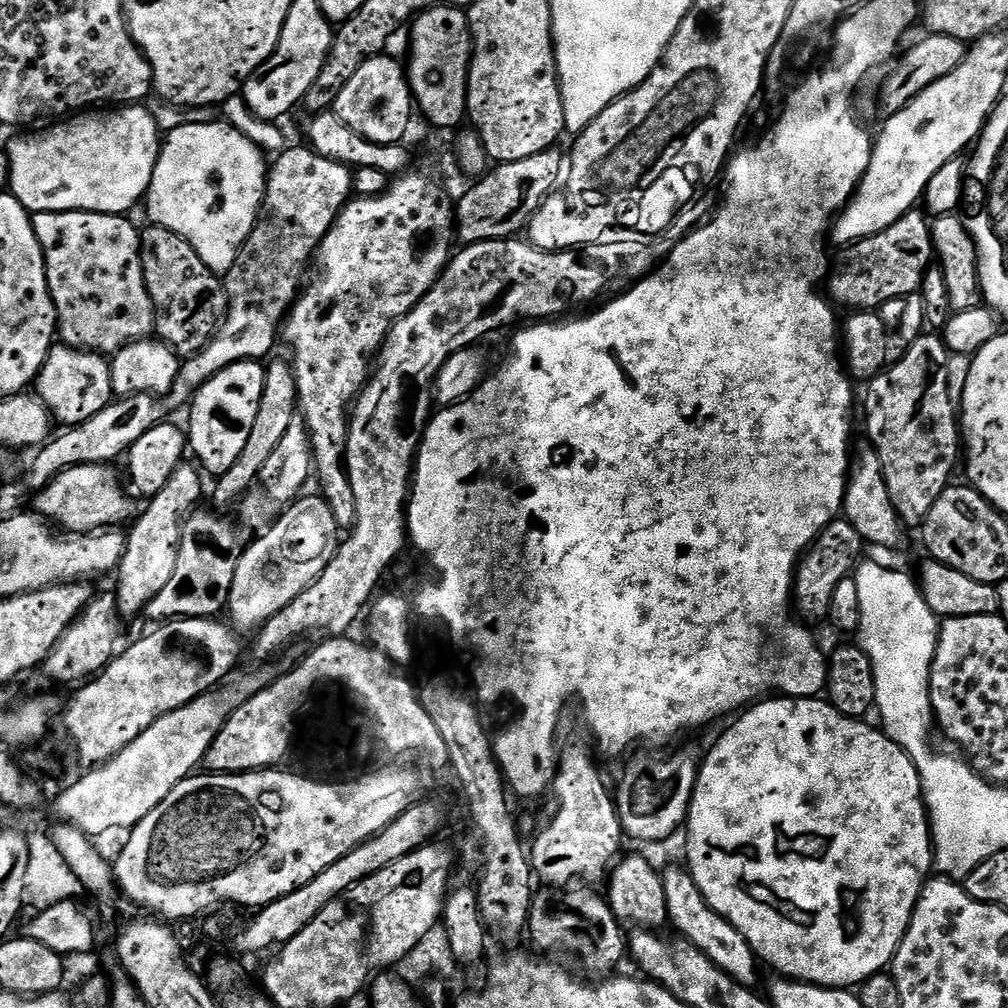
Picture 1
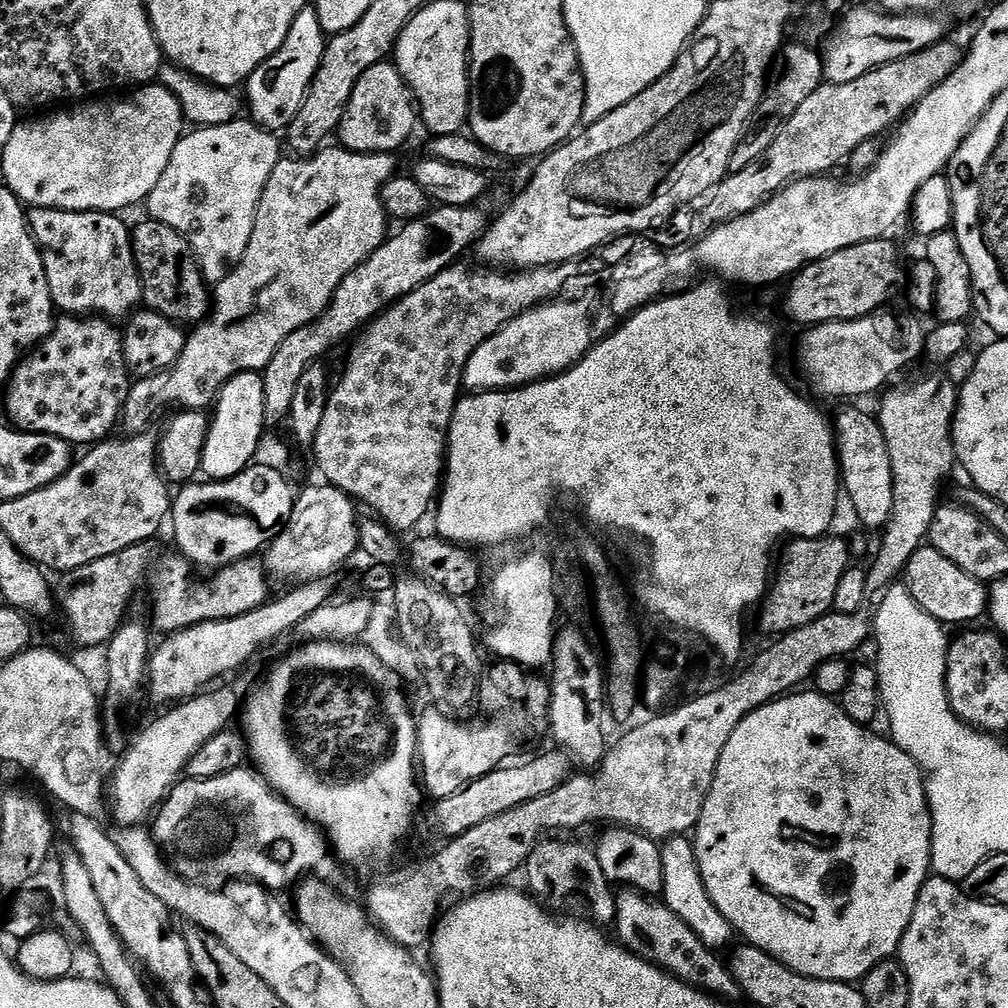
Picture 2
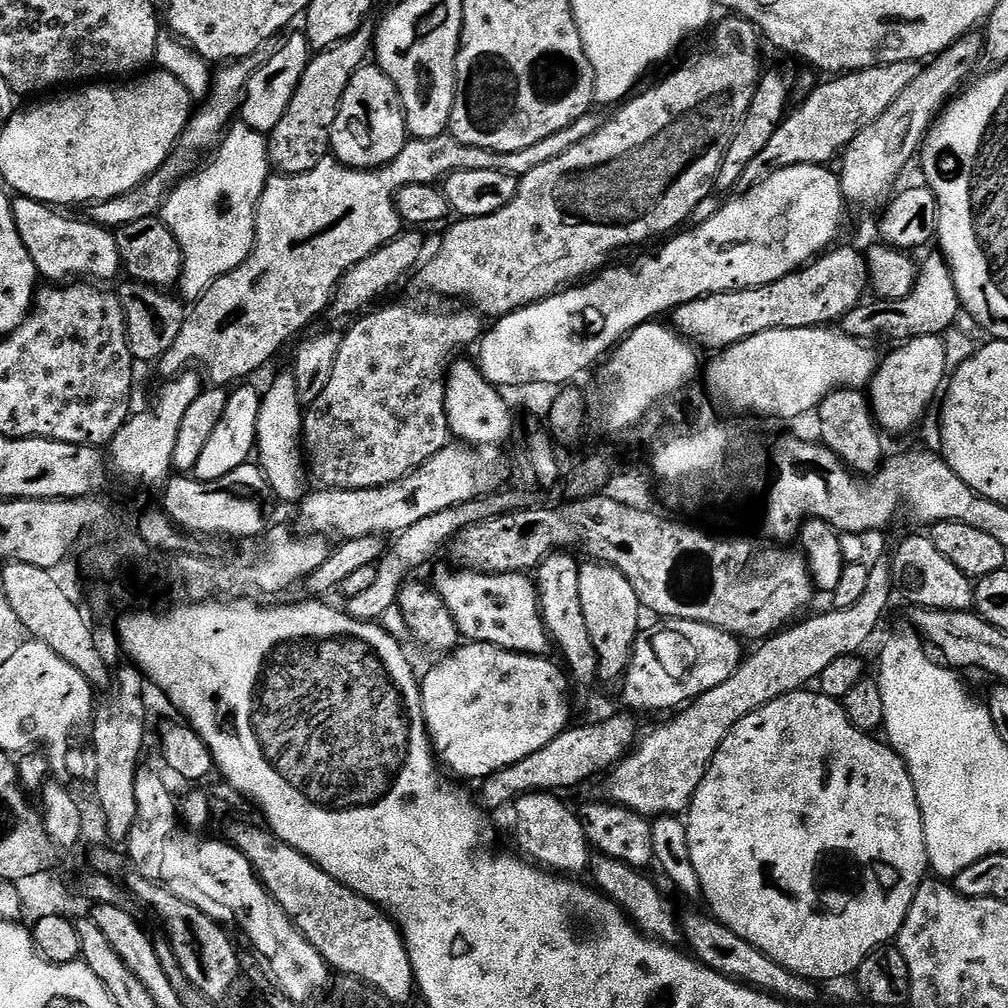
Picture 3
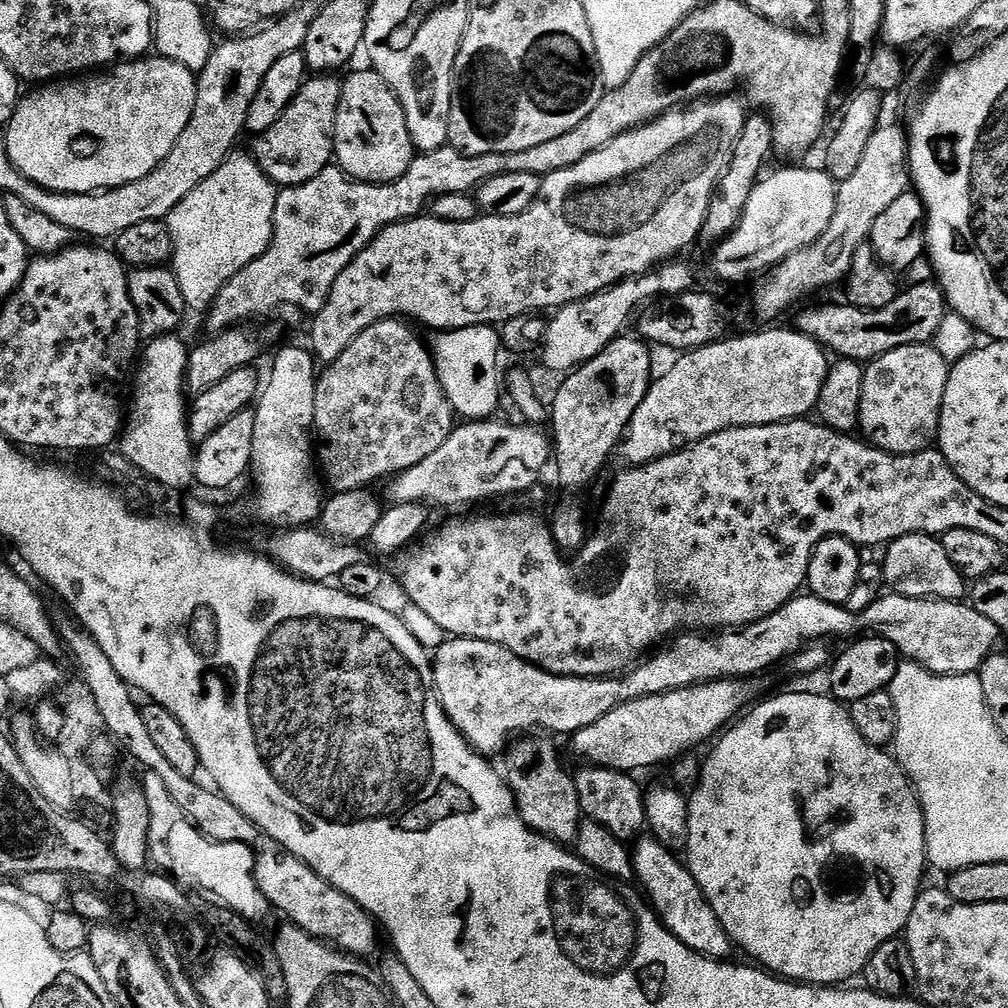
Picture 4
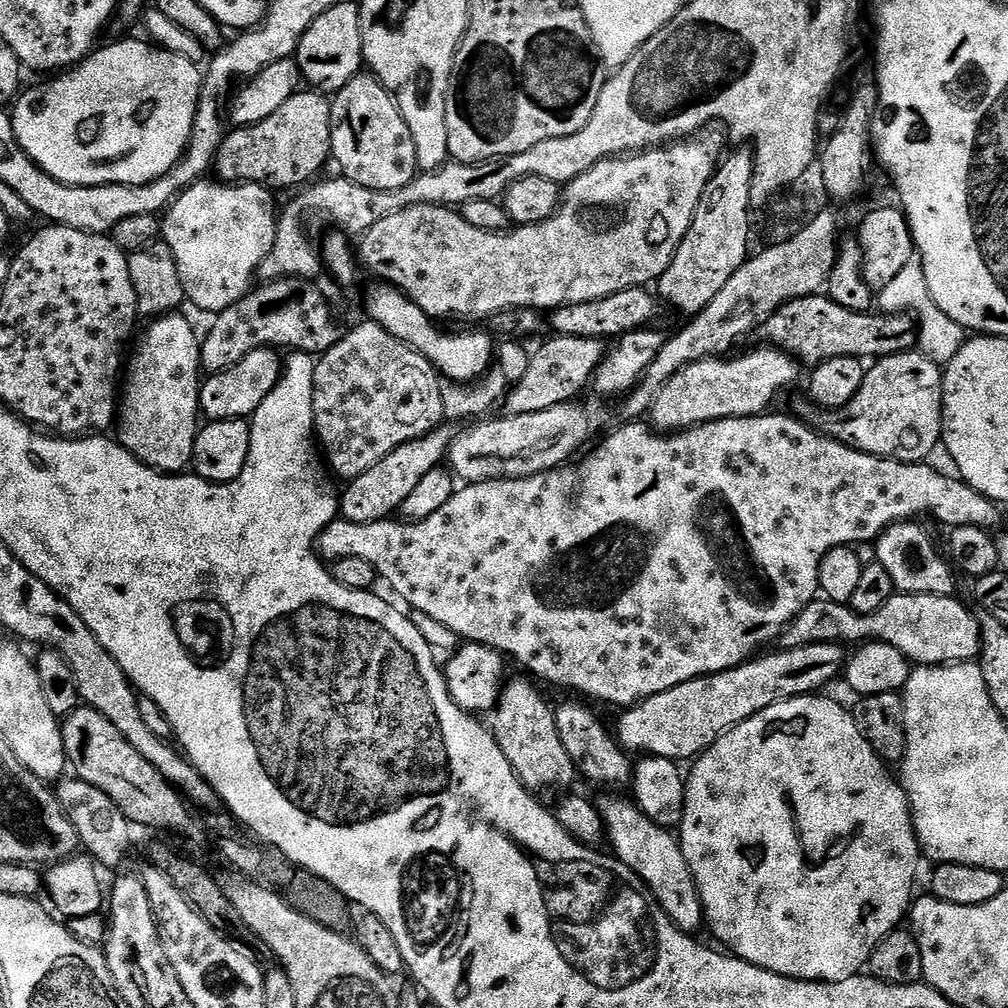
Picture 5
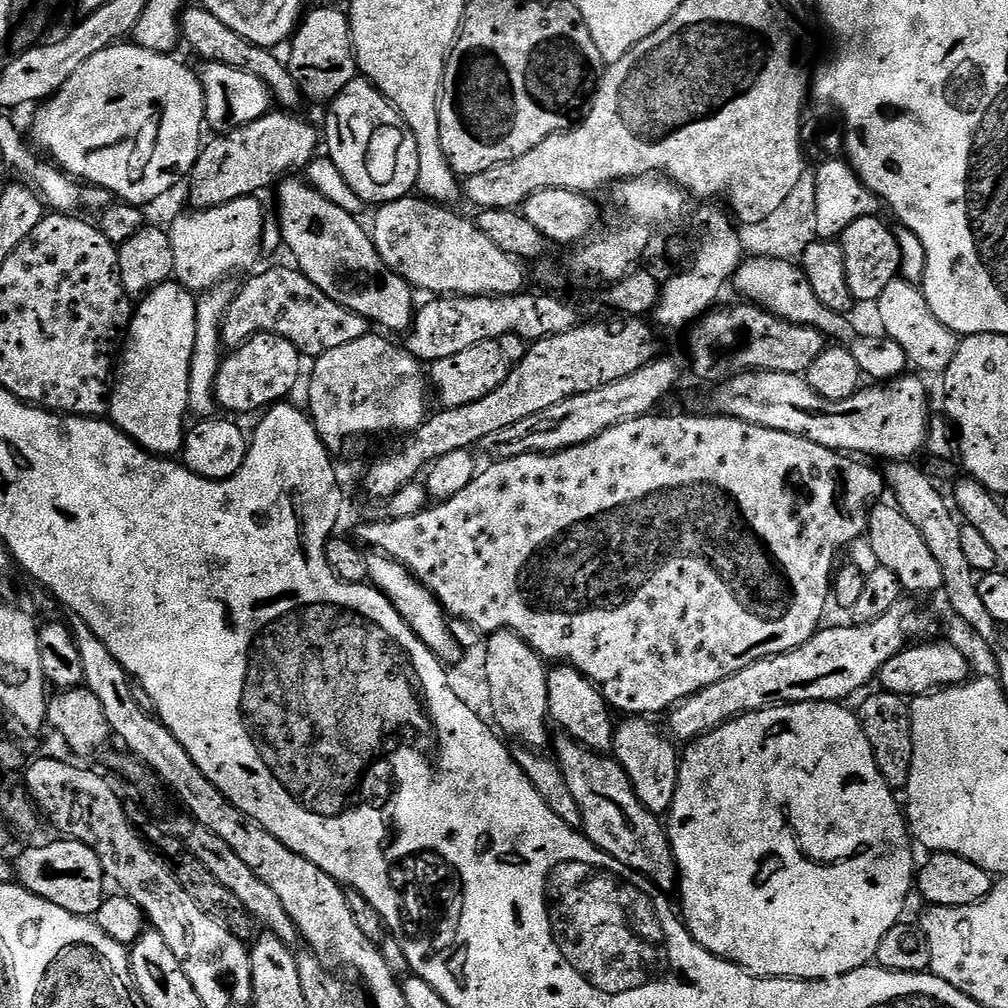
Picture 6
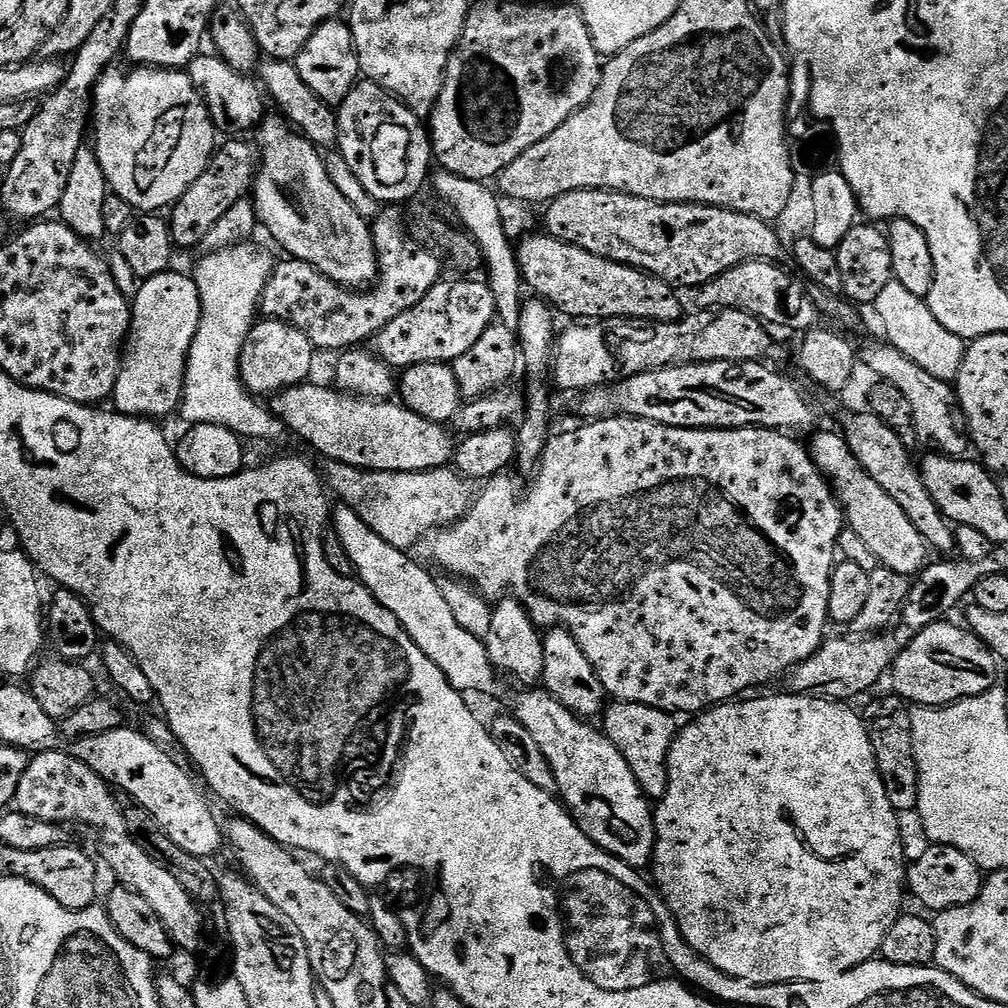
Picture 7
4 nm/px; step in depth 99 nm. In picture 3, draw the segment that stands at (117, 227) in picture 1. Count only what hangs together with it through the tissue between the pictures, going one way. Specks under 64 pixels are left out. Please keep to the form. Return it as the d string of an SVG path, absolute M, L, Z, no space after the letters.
M17 195L12 200L14 226L18 226L18 238L26 246L26 254L34 258L34 266L45 281L60 286L65 282L108 282L121 275L120 255L115 231L93 224L91 219L75 220L63 216L51 204Z

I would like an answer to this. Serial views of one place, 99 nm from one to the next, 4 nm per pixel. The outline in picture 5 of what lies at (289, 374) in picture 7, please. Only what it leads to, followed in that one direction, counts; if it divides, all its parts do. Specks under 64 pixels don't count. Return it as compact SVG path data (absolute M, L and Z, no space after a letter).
M256 348L242 362L221 372L211 373L200 385L200 411L209 421L250 418L266 402L266 394L278 386L282 356L275 348Z

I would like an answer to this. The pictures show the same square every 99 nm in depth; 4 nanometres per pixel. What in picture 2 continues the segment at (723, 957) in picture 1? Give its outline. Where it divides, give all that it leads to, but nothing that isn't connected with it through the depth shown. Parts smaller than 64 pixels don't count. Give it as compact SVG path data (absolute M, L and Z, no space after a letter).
M687 835L671 836L669 840L660 844L662 854L662 878L664 879L664 890L662 893L663 903L667 904L698 938L710 949L721 950L734 937L734 929L730 921L714 906L706 886L702 882L702 874L698 866L698 858L693 841Z

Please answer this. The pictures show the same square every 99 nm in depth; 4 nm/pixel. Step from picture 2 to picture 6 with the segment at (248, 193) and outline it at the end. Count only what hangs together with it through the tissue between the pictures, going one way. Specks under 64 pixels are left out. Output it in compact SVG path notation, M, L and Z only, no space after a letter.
M256 196L238 198L234 202L226 202L217 208L202 208L187 210L176 221L172 228L167 229L170 247L174 249L174 276L192 293L199 294L223 284L235 272L247 273L257 267L256 259L260 256L260 243L264 240L264 208L259 204Z

